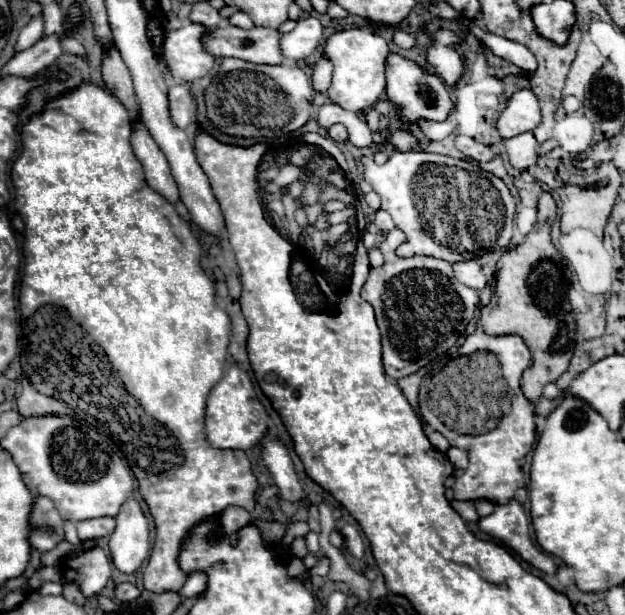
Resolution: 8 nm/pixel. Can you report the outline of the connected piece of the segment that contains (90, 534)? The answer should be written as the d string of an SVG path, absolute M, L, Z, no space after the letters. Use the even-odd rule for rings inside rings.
M93 518L93 520L77 522L77 532L79 532L81 540L109 536L113 532L113 528L115 528L115 518Z

